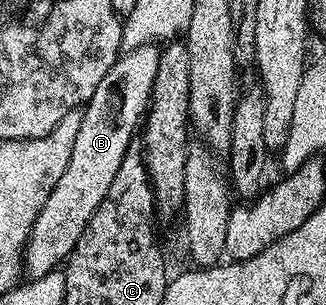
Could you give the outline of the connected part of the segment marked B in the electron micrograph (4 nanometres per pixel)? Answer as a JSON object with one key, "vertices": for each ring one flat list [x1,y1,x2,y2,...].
{"vertices":[[153,42,121,54,110,73,102,77,98,89,94,89,94,97,84,104,78,137,74,137,74,149,70,149,70,161,62,177,58,177,56,188,50,197,46,197,46,205,42,205,24,247,23,274,29,280,53,274,67,260,74,245,78,245,78,237,82,237,90,217,94,217,94,209,102,205,102,197,106,197,106,189,110,189,114,182,122,157,126,157,133,146,132,138,135,135,137,138,145,120,160,52,161,48]]}

